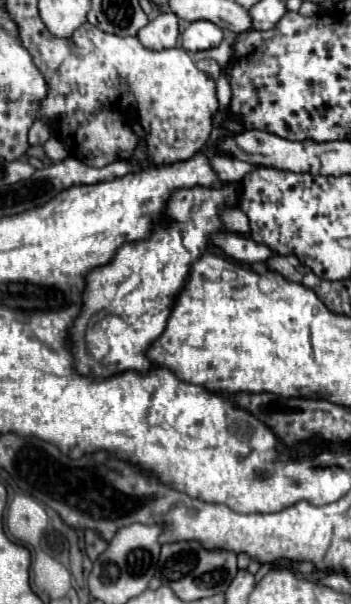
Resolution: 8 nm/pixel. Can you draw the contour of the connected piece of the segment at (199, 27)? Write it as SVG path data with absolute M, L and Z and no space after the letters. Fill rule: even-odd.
M193 21L181 35L181 45L189 53L207 51L221 43L223 31L211 21Z

